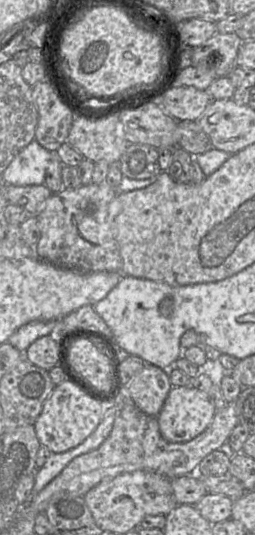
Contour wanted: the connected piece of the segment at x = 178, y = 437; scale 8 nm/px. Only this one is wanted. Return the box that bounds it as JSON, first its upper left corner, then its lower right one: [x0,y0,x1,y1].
[157,386,216,442]

